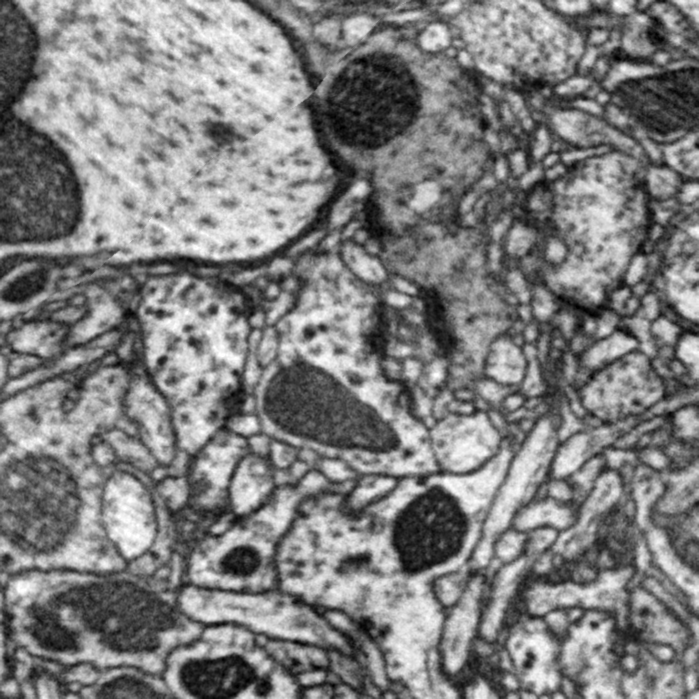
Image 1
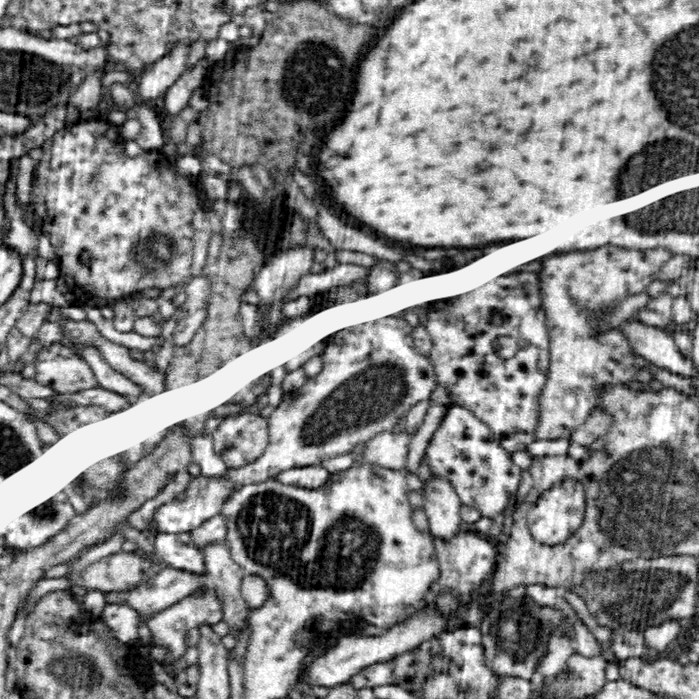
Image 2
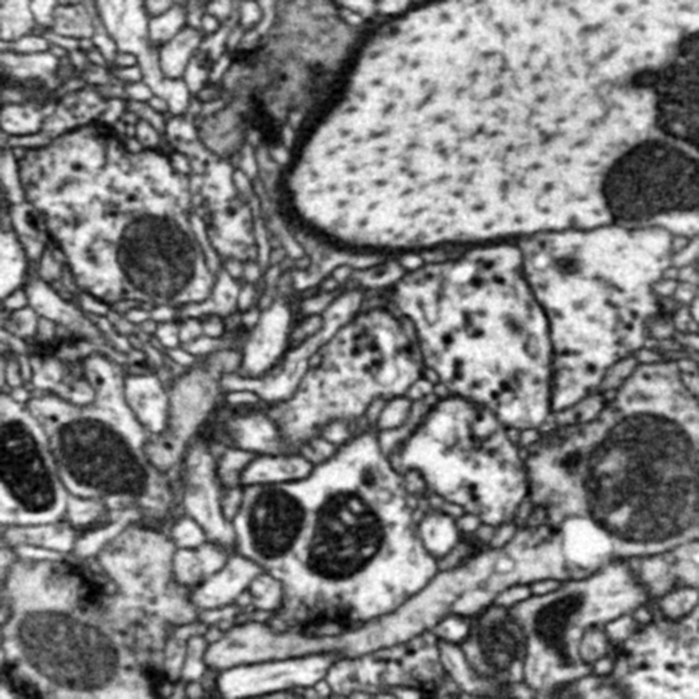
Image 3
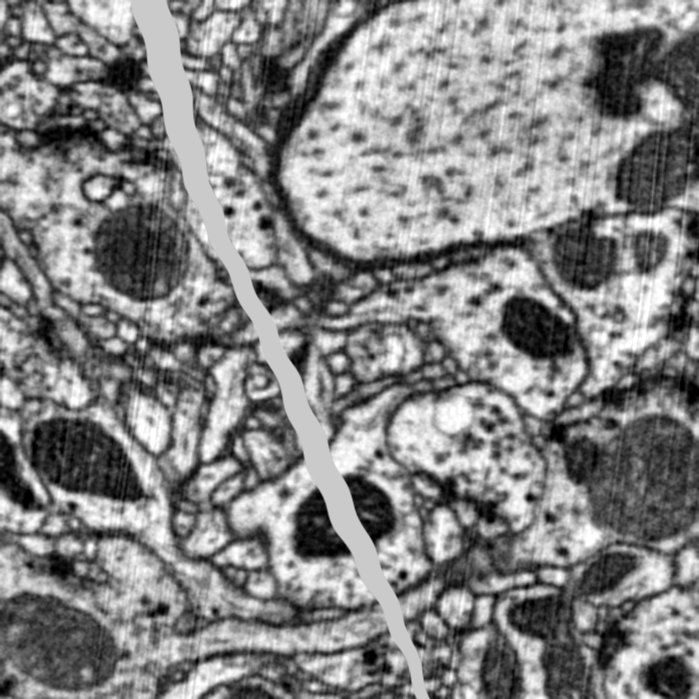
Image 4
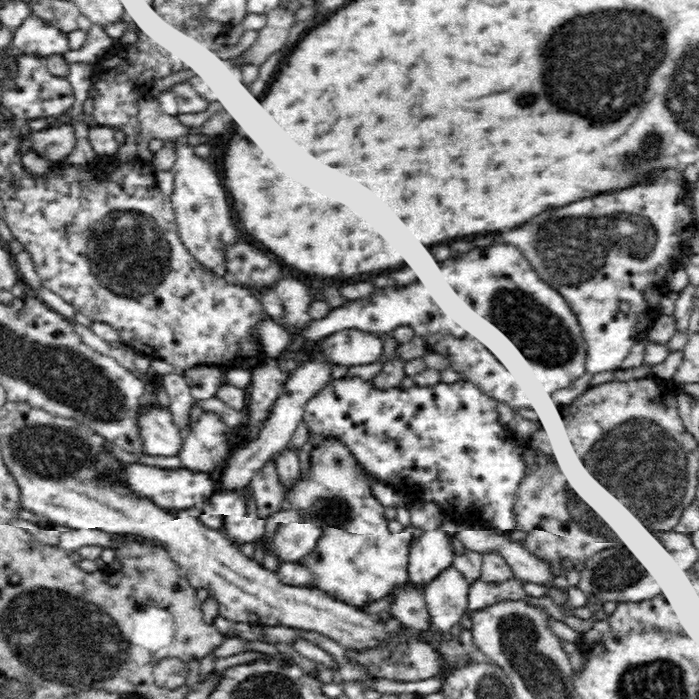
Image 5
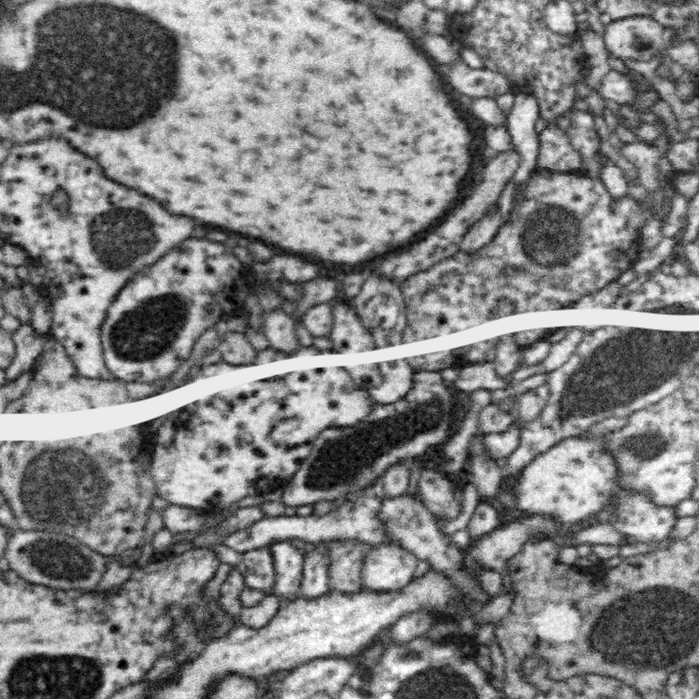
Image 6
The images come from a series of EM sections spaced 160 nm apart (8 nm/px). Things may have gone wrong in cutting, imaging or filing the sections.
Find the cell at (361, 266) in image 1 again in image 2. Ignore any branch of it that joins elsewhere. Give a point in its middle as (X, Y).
(283, 268)

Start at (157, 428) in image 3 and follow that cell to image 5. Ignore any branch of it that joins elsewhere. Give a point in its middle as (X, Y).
(161, 436)

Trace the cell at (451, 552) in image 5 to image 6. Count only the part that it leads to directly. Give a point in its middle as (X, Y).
(288, 561)

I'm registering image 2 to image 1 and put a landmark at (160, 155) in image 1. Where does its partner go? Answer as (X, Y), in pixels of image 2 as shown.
(542, 155)

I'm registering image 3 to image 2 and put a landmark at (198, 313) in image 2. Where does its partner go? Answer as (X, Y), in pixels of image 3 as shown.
(206, 324)

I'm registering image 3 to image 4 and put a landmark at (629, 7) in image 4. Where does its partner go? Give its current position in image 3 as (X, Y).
(619, 16)

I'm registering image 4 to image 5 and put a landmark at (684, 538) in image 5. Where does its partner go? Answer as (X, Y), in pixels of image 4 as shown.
(676, 542)

